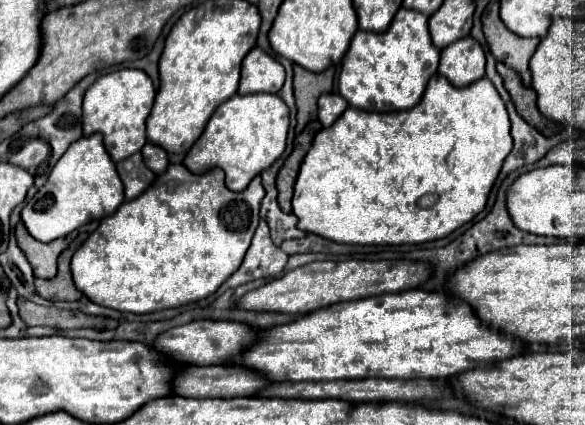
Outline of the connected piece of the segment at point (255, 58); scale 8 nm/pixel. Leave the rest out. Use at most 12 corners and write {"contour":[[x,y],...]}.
{"contour":[[260,47],[242,61],[240,95],[278,93],[284,67]]}

